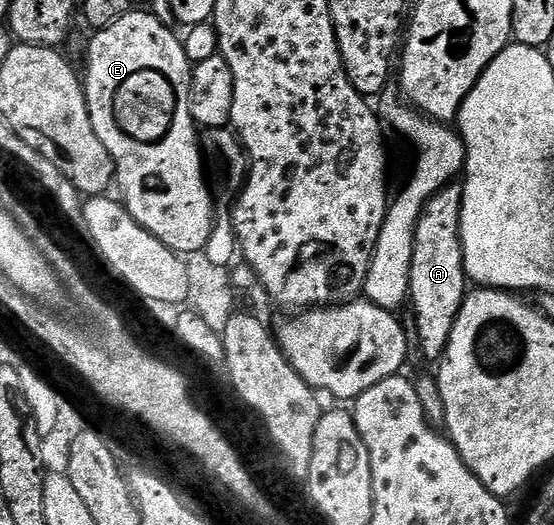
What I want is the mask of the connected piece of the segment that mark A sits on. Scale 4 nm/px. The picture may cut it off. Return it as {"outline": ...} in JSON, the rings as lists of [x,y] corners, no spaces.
{"outline":[[[450,181],[426,201],[415,229],[415,245],[409,274],[411,319],[416,323],[423,350],[429,361],[440,360],[447,349],[455,317],[467,294],[467,276],[461,244],[461,189]]]}

